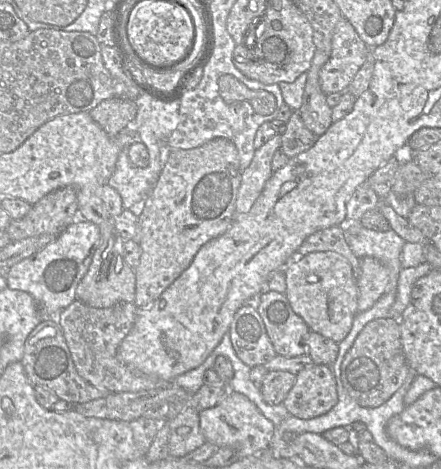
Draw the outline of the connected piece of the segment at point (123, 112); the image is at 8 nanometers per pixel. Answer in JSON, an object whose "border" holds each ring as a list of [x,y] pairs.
{"border":[[[112,97],[100,102],[88,113],[109,136],[116,136],[131,126],[137,114],[137,105],[132,99]]]}

